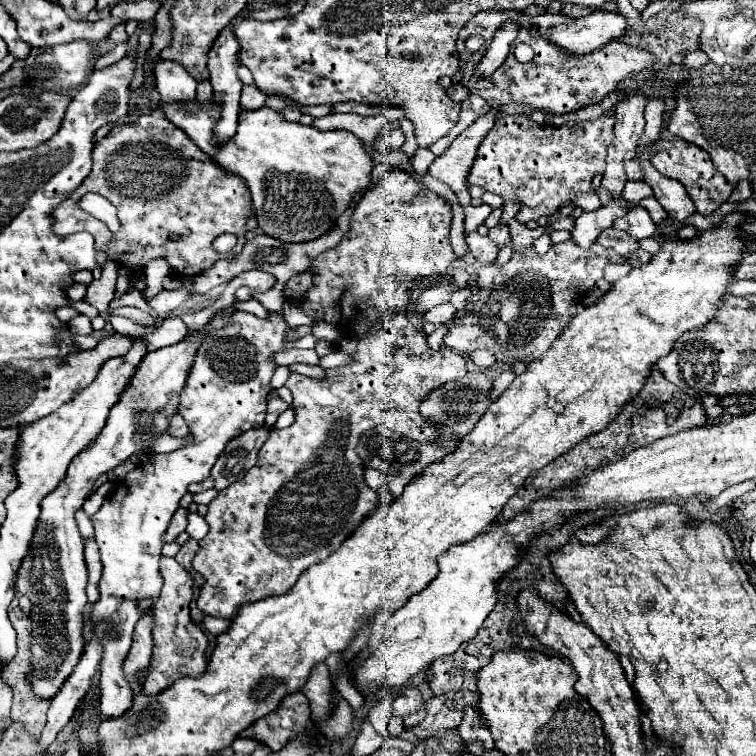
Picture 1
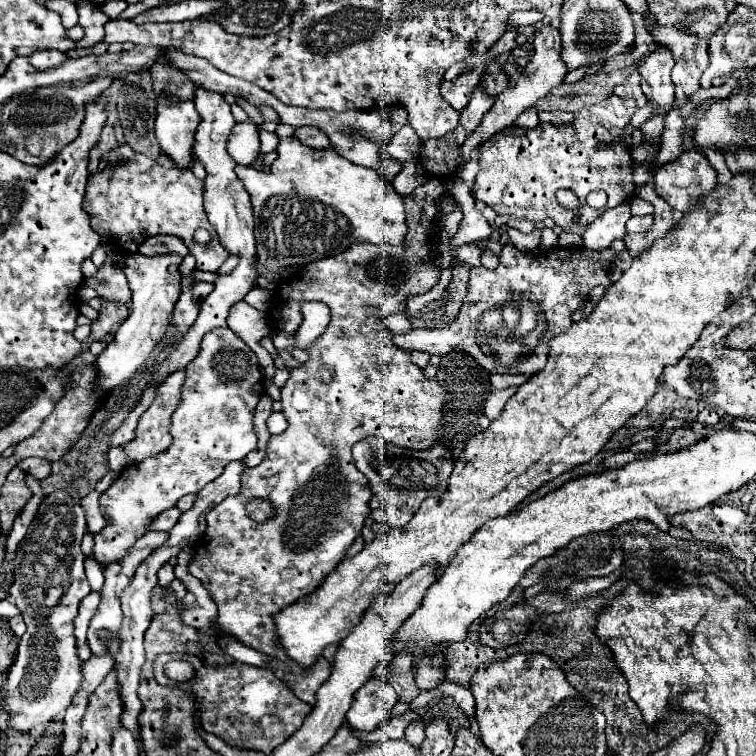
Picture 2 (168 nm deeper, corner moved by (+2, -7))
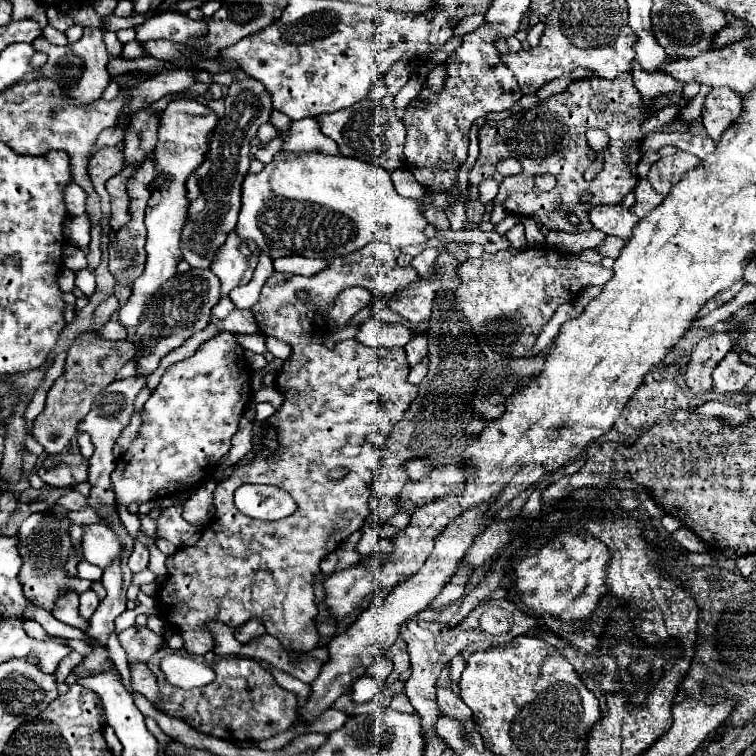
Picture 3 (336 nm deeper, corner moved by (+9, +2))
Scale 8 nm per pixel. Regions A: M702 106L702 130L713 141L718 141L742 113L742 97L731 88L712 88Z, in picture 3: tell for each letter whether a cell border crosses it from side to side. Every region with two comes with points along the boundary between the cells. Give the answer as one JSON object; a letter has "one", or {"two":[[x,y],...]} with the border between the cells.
{"A":"one"}

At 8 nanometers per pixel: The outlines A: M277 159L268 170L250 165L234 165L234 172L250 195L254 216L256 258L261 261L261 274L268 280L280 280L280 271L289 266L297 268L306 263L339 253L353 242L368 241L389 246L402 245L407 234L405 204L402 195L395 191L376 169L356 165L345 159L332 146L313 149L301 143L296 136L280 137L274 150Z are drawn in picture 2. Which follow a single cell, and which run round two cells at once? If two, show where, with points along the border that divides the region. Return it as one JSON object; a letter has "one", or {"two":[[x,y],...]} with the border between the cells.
{"A":"one"}

